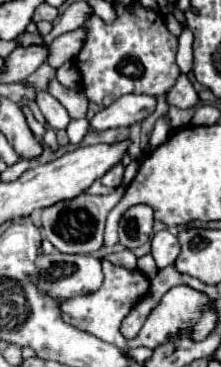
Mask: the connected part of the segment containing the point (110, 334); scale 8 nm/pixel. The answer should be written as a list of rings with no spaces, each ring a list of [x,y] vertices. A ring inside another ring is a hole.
[[[108,261],[102,263],[104,267],[104,285],[90,293],[90,295],[84,295],[84,297],[72,297],[72,299],[66,299],[60,303],[60,309],[64,313],[64,319],[92,335],[96,335],[98,339],[106,341],[106,343],[112,343],[112,345],[118,345],[120,349],[128,349],[126,347],[126,339],[120,335],[120,321],[130,313],[132,305],[136,305],[148,291],[148,279],[140,273],[140,271],[128,271],[124,267],[116,267]]]

